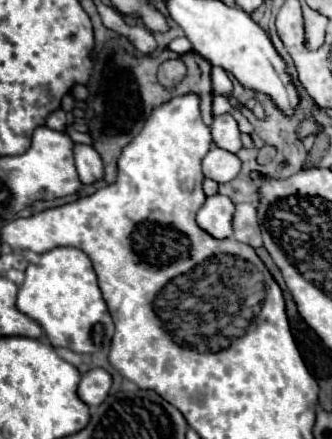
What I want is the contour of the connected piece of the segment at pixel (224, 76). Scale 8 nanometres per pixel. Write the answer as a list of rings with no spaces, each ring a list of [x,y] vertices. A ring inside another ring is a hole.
[[[219,66],[212,67],[211,85],[213,85],[213,95],[223,95],[227,99],[233,97],[233,83],[231,83],[229,75],[223,68]]]

